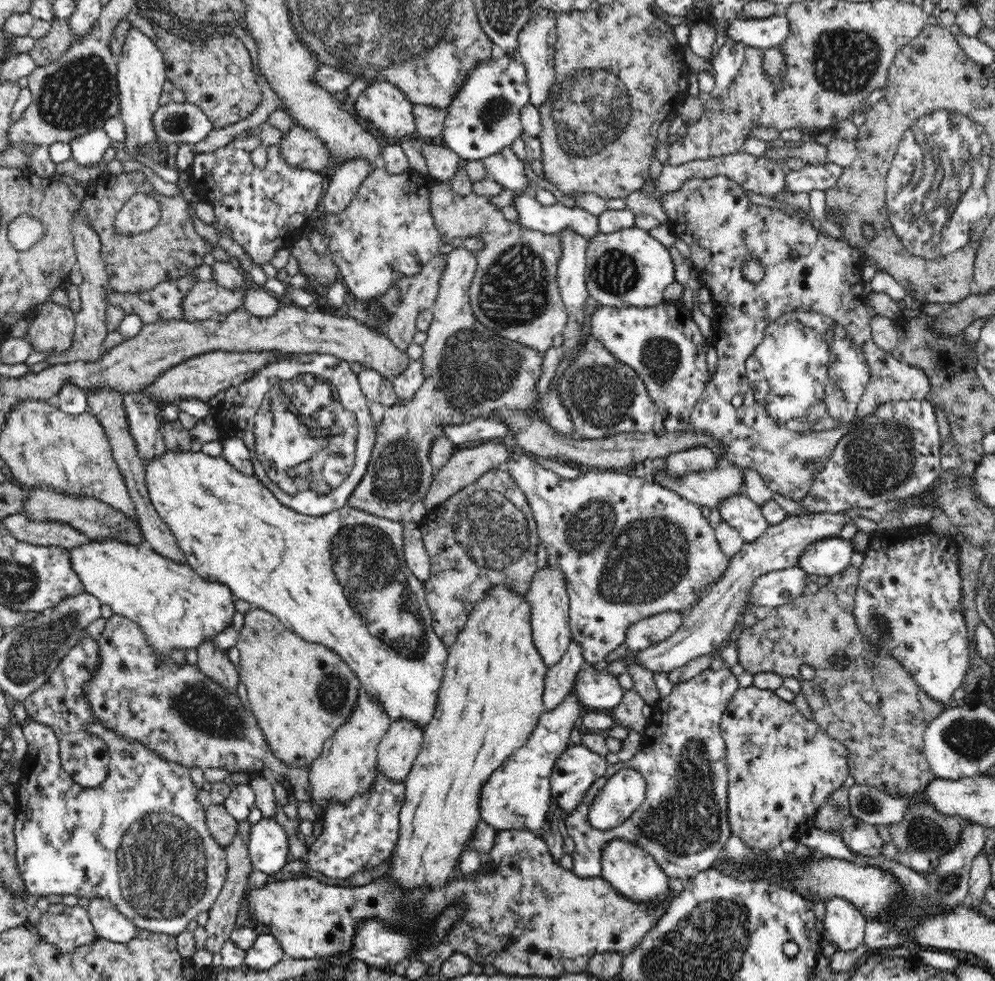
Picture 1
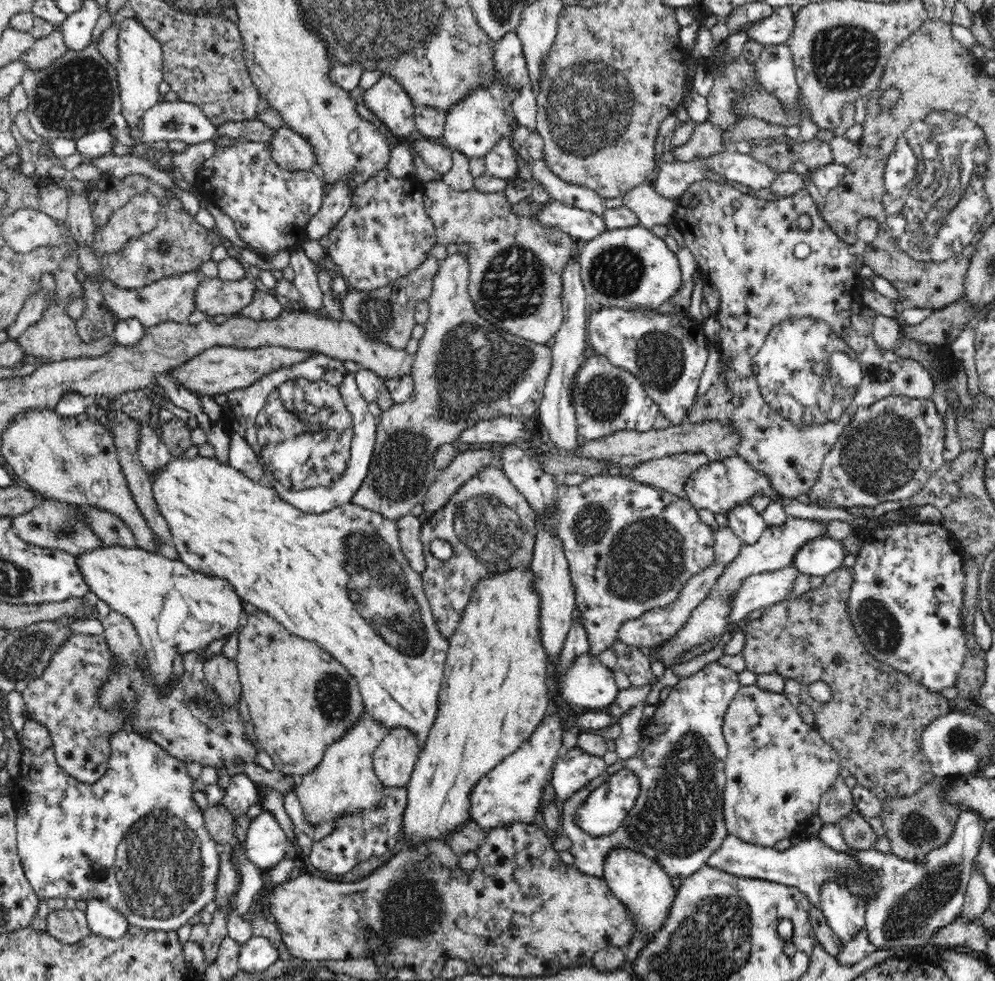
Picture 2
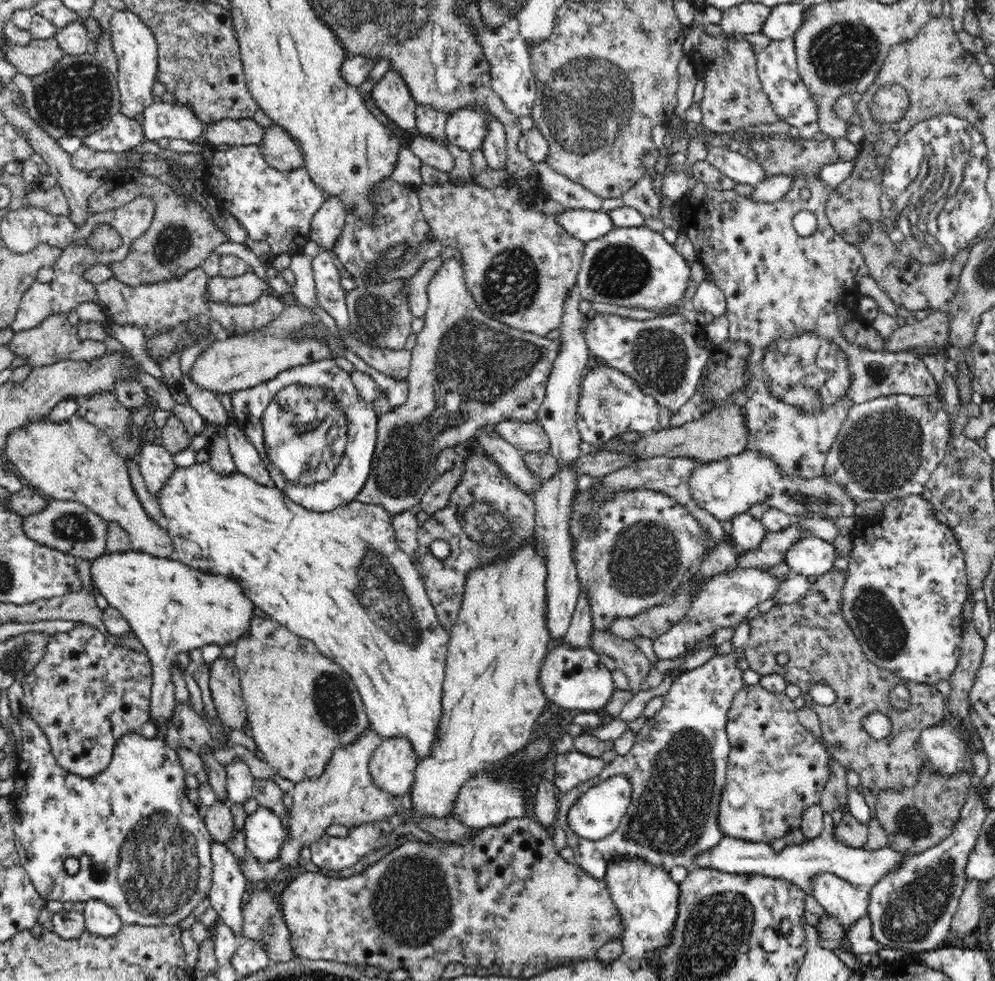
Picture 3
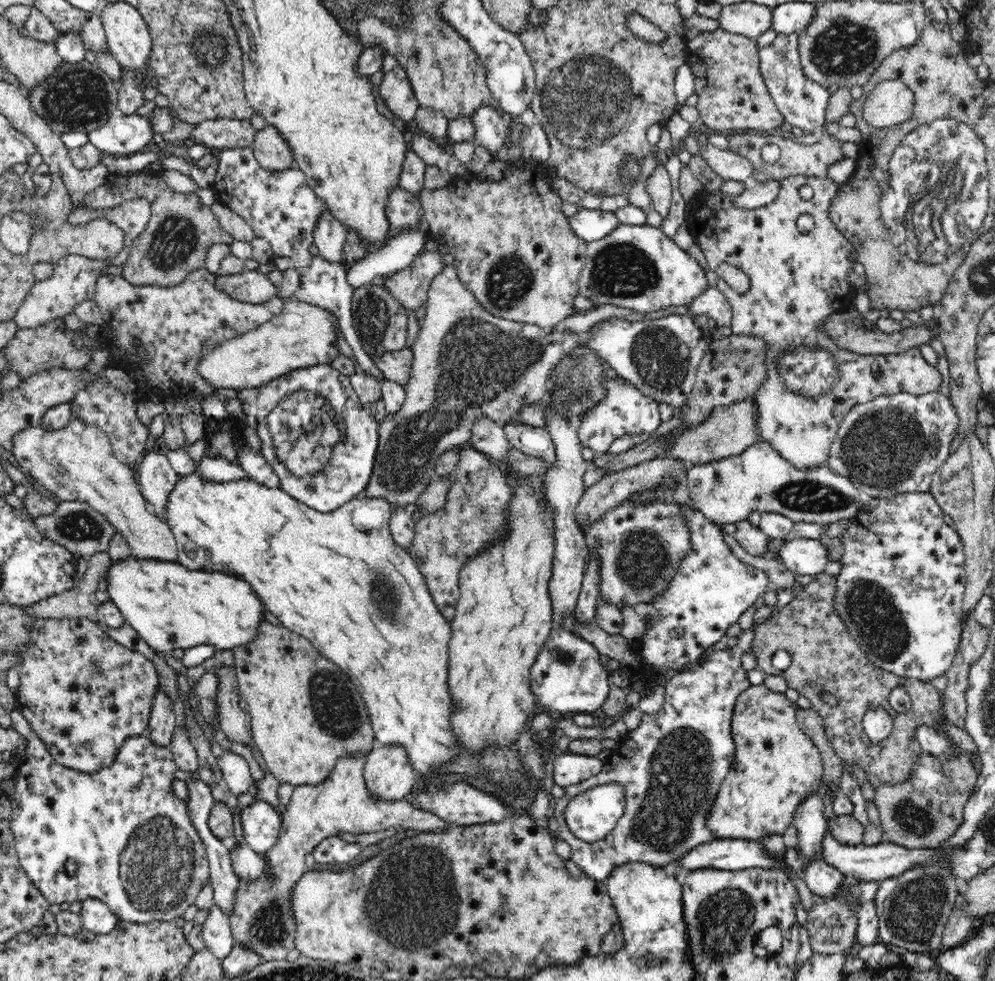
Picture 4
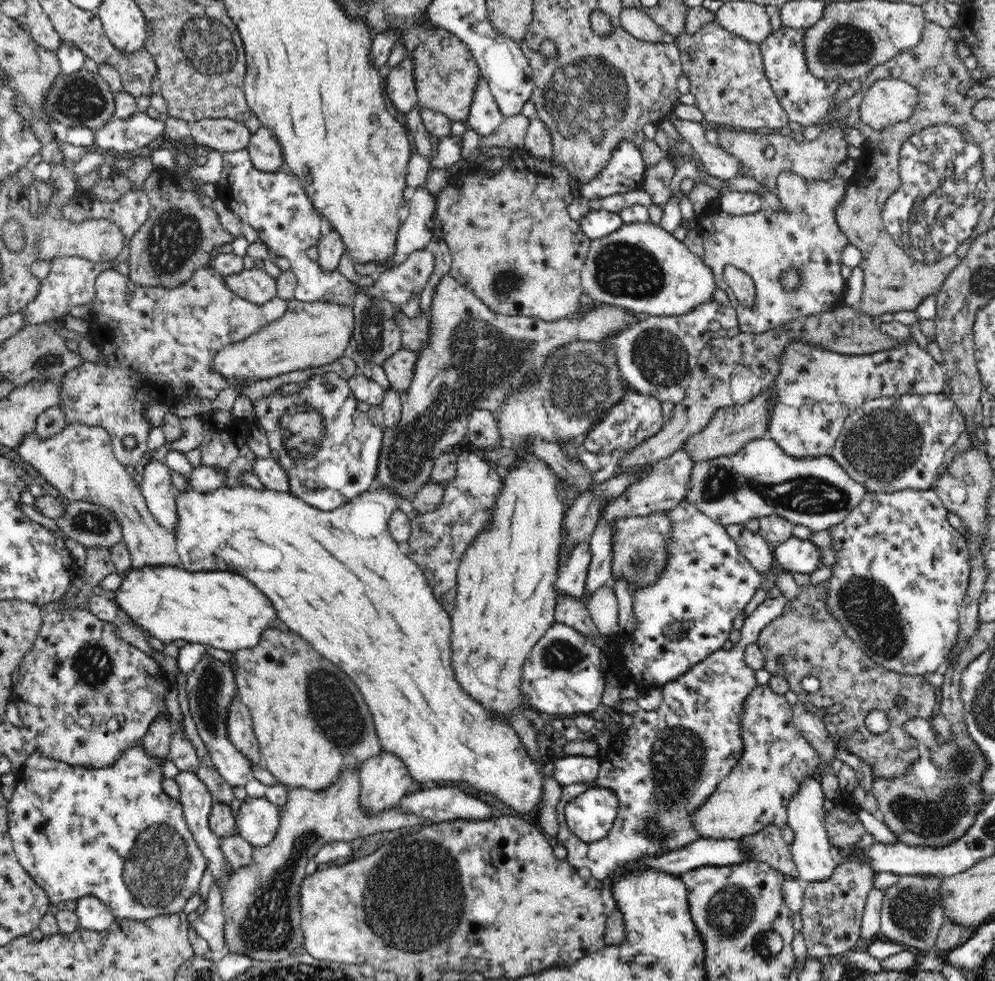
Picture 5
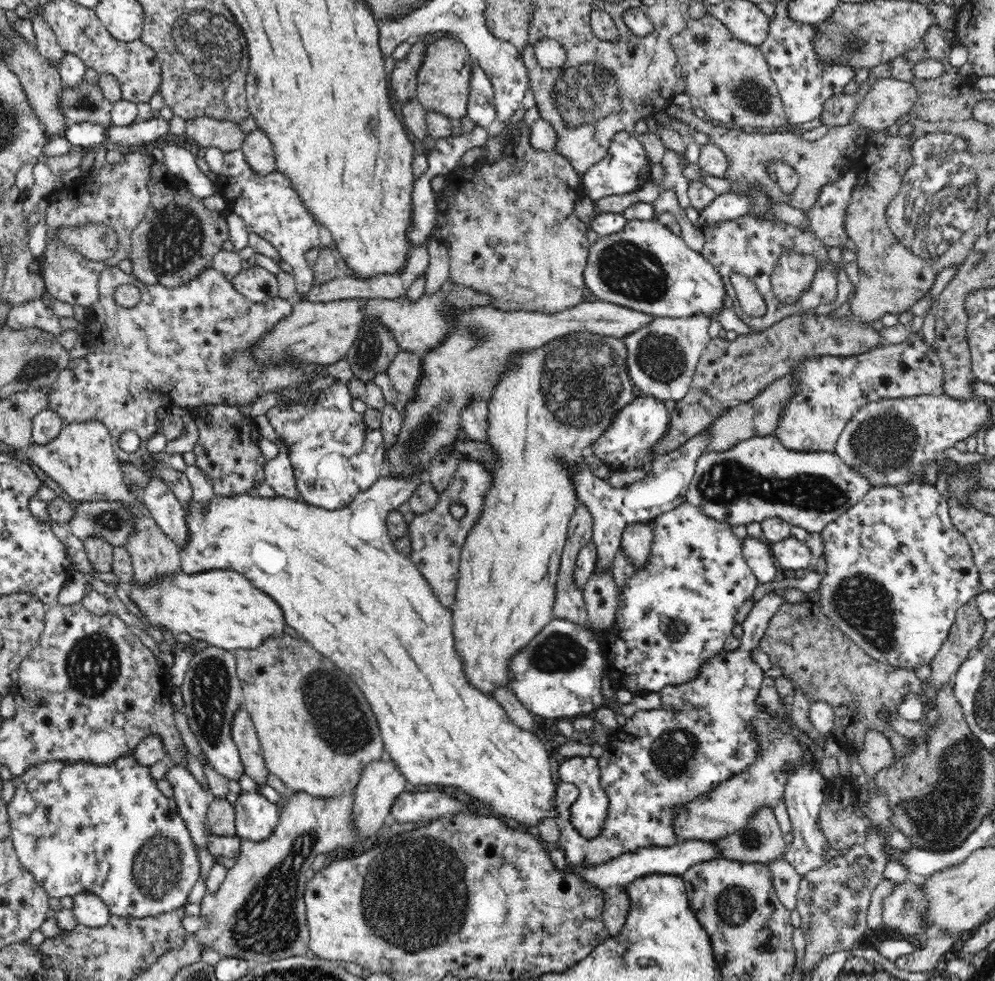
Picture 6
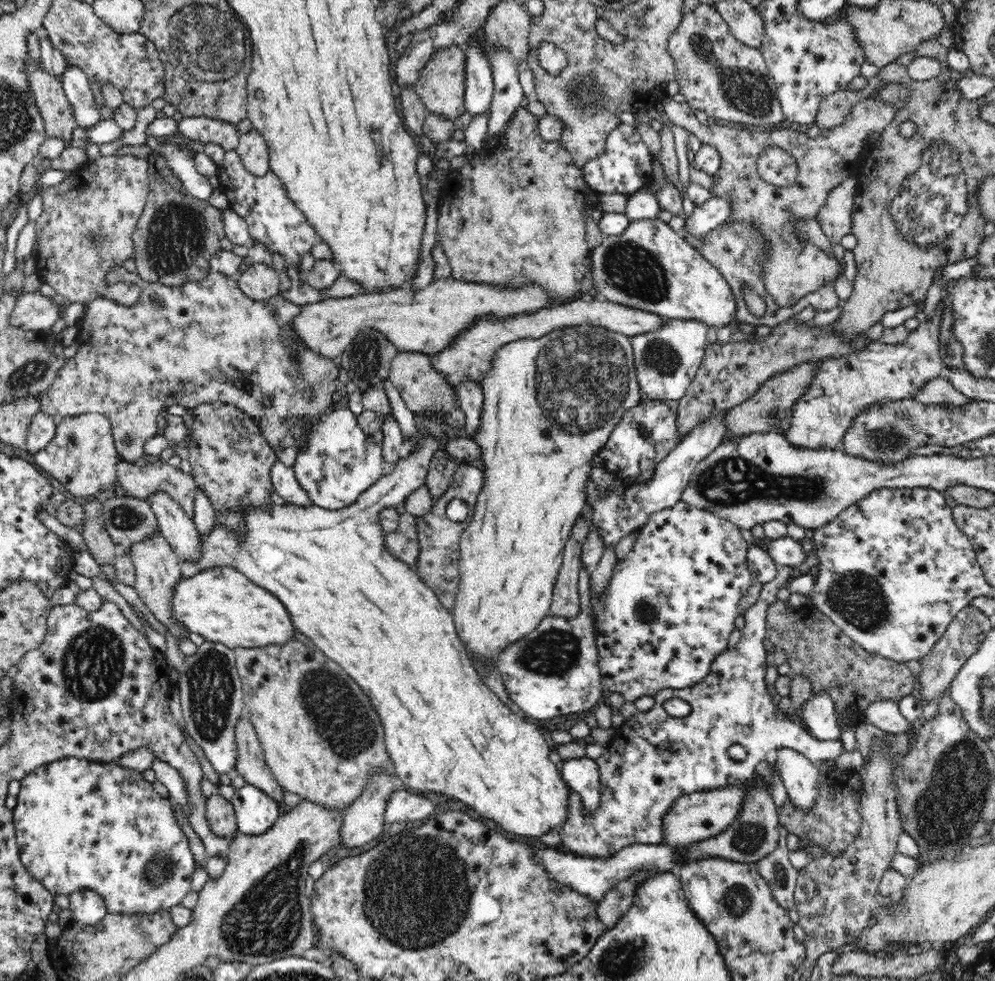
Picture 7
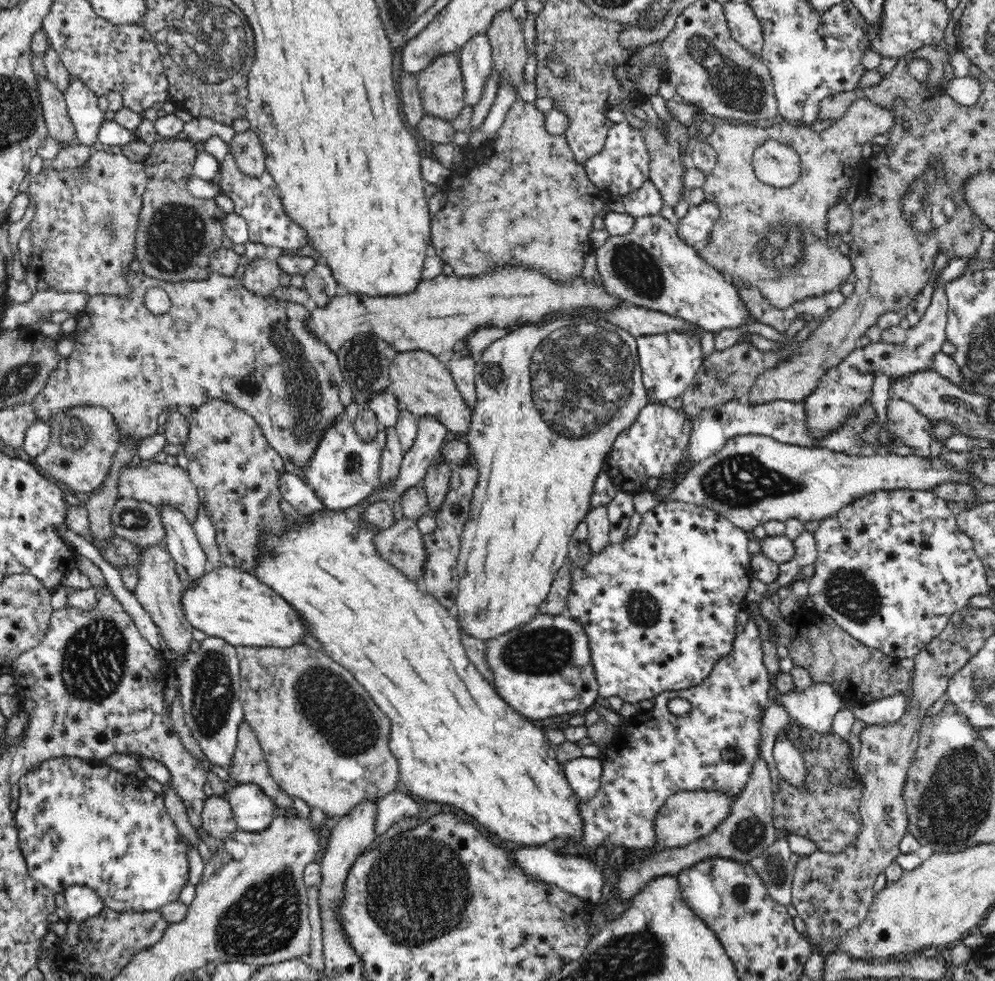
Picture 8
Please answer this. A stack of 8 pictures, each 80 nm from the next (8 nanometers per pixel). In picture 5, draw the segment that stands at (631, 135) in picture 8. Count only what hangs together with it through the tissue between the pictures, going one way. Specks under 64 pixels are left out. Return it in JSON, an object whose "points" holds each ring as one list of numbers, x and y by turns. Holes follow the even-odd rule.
{"points":[[623,140,614,149,606,168,596,178,578,187,588,200,606,198,618,192,632,192,644,184,646,165,642,153,630,141]]}

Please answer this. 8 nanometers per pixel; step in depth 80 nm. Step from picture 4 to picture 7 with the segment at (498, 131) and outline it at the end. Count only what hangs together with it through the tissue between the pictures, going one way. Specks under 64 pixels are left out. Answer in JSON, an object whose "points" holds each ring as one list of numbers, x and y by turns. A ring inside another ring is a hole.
{"points":[[465,45,465,111,474,116,490,116,492,112,493,80,487,56]]}

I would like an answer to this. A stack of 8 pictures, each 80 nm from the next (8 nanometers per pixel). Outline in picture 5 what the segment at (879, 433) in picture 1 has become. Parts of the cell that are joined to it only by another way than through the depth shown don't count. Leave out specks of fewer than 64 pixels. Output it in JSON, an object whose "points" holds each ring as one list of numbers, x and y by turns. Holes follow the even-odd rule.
{"points":[[942,392,938,394,894,394,877,398,854,408,834,442,830,458,860,484,866,493,894,494,900,490,930,490,945,460,945,453,966,432,964,417,956,404]]}

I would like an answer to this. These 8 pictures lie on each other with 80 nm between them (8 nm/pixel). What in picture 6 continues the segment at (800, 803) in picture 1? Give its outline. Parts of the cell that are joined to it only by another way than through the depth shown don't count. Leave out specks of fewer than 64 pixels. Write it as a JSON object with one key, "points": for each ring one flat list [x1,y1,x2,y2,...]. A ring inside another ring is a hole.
{"points":[[765,678,756,694,756,718,752,720,752,729,756,743,760,743,754,762,738,774,732,774,713,791,691,800,677,812,674,828,684,840,717,841,747,829,761,808,770,807,773,810,780,801,784,802,787,782,797,764,815,760,793,732,790,706,784,703,784,697,776,691,772,678]]}

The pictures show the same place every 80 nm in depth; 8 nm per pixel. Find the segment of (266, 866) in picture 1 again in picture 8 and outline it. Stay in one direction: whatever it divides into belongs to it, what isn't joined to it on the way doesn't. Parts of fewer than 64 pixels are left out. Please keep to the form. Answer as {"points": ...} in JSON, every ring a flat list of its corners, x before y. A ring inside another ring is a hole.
{"points":[[238,784,224,796,231,804,239,830,259,833,272,824,276,806,258,785]]}

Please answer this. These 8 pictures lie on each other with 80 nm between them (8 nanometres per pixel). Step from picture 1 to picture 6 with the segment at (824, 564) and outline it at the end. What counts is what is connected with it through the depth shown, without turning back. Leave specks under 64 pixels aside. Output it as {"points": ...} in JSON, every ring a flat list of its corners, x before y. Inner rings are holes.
{"points":[[790,537,770,545,773,557,783,574,791,574,800,569,807,572,811,569,812,562,815,562,805,541]]}

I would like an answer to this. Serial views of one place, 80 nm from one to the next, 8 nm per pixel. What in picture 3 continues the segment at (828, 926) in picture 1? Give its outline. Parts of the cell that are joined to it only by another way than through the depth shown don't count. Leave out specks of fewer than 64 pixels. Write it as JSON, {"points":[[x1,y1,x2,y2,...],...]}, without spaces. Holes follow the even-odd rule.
{"points":[[830,873,814,877,812,886,814,898,828,915,838,921,848,936,852,925,866,915,869,892,856,889,848,881]]}

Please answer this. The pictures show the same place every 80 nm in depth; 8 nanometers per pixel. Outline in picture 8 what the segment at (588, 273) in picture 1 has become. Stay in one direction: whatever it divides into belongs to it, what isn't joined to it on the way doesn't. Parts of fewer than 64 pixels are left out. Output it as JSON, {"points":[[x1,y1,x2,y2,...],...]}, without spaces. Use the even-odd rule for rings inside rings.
{"points":[[646,215,635,219,628,234,610,235,595,252,597,282,604,285,606,292,618,297,621,302,680,317,688,323,700,326,705,332,717,333,724,328,736,328,751,322,748,309,730,279,706,263,692,245,678,236,676,224,660,215]]}

